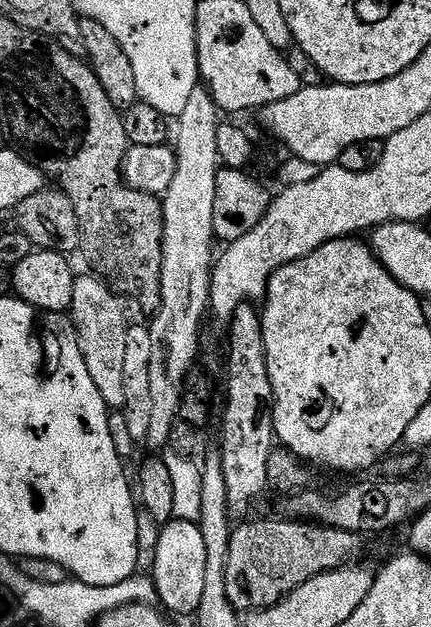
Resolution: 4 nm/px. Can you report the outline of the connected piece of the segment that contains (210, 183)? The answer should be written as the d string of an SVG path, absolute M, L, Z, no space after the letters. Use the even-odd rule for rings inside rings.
M200 84L193 88L189 101L173 126L173 149L177 160L177 172L173 184L161 195L163 204L163 259L161 260L161 304L159 311L149 322L153 336L153 356L149 364L149 396L153 400L153 412L149 412L149 436L146 440L152 451L159 449L171 438L171 429L177 426L179 409L183 403L185 380L196 369L199 358L199 329L203 317L208 317L211 304L211 271L213 253L211 242L216 241L213 228L213 196L217 196L217 175L221 169L217 152L217 132L221 125L221 111L206 86Z

